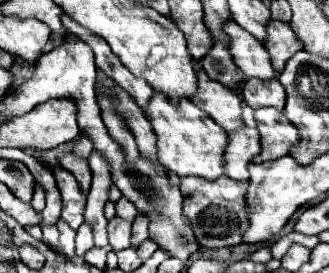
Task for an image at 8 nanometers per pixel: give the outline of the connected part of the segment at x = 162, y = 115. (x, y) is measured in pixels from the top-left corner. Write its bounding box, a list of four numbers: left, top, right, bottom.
[142,92,226,180]

